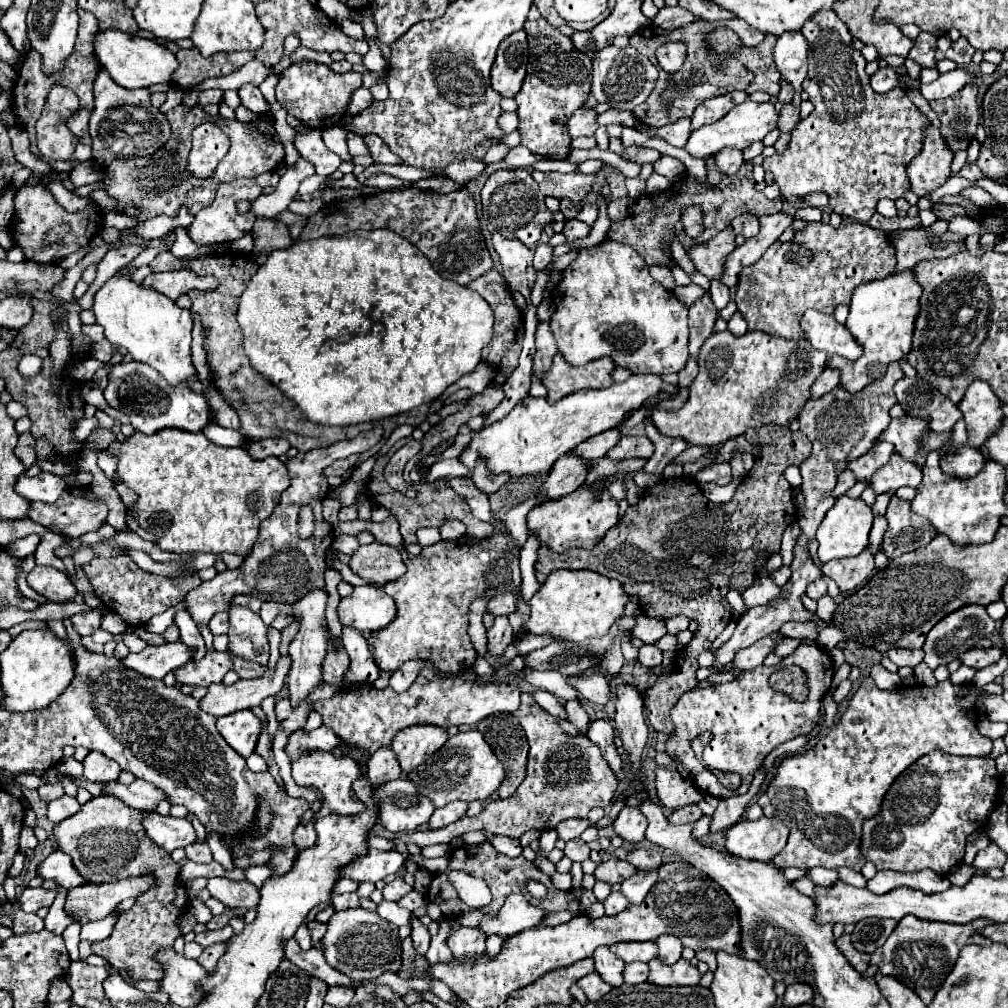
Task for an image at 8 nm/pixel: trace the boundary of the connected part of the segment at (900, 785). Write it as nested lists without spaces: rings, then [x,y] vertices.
[[[930,751],[912,763],[888,789],[882,811],[864,821],[862,835],[862,855],[872,861],[878,871],[890,869],[900,873],[912,873],[922,869],[932,869],[938,875],[946,875],[954,865],[962,863],[964,847],[968,835],[982,829],[990,811],[998,805],[1000,777],[994,759],[990,757],[956,757],[946,751]]]

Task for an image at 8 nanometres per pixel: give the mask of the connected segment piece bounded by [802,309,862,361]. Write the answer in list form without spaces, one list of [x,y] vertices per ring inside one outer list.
[[[810,309],[802,317],[802,331],[806,333],[812,347],[818,351],[842,355],[850,361],[862,355],[862,347],[858,347],[858,341],[848,333],[846,325],[834,319],[834,315]]]

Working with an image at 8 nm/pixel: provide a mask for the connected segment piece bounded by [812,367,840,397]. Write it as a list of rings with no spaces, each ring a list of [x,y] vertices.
[[[824,369],[824,373],[822,373],[822,377],[814,383],[814,387],[812,387],[812,397],[822,397],[824,393],[828,393],[828,391],[832,391],[836,385],[840,383],[840,375],[838,375],[838,371],[832,371],[832,369]]]

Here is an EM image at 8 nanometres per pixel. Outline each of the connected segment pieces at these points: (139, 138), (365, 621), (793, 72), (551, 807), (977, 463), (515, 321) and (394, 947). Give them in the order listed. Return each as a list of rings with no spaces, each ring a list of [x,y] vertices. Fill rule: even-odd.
[[[100,69],[94,81],[96,109],[90,117],[90,137],[94,161],[106,169],[114,159],[132,159],[142,155],[154,155],[158,147],[164,147],[170,139],[170,125],[166,117],[150,105],[148,89],[124,89],[116,85],[106,69]]]
[[[356,587],[354,593],[340,601],[338,615],[342,625],[350,625],[364,633],[374,633],[394,621],[396,603],[384,589]]]
[[[786,33],[780,35],[774,47],[774,61],[778,71],[792,83],[794,87],[794,95],[792,104],[799,107],[802,100],[802,81],[806,79],[806,55],[808,55],[808,47],[806,47],[806,39],[800,33]]]
[[[522,693],[522,705],[514,713],[526,731],[530,753],[526,768],[526,779],[516,789],[516,793],[508,799],[496,799],[484,805],[482,813],[476,817],[462,817],[454,825],[438,831],[422,829],[402,835],[394,839],[394,843],[416,843],[418,847],[434,845],[434,843],[450,843],[454,837],[460,837],[466,831],[484,831],[490,835],[506,835],[518,839],[524,831],[536,829],[556,829],[560,821],[580,817],[586,819],[588,811],[594,807],[608,807],[614,799],[618,781],[602,757],[598,745],[594,745],[588,737],[570,737],[558,725],[558,721],[544,711],[530,693]]]
[[[963,419],[956,422],[952,429],[952,443],[956,453],[948,453],[942,457],[942,469],[950,477],[974,477],[978,471],[982,471],[986,459],[980,449],[974,449],[968,445],[968,435],[963,429]]]
[[[494,269],[484,273],[482,277],[478,277],[468,287],[478,291],[494,311],[494,335],[492,335],[492,341],[482,351],[482,361],[486,361],[492,367],[496,367],[498,371],[504,371],[506,375],[510,375],[518,367],[518,357],[520,357],[520,351],[522,351],[522,339],[524,339],[522,313],[518,311],[518,307],[516,307],[516,303],[512,299],[512,293],[508,291],[508,285],[506,285],[504,277]]]
[[[362,907],[336,911],[328,921],[328,931],[320,943],[324,945],[324,957],[328,965],[356,981],[376,979],[386,971],[398,973],[402,965],[402,941],[398,937],[398,927],[382,919],[378,913],[366,911]]]

